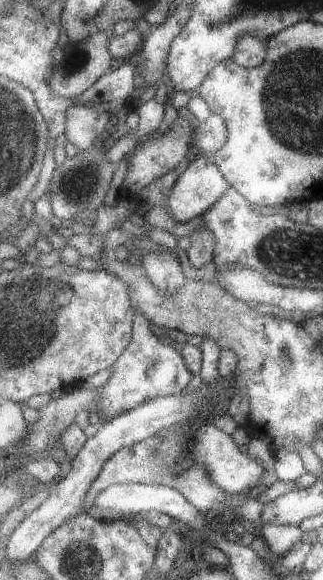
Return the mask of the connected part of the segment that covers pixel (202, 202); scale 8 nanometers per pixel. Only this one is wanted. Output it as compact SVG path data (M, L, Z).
M196 154L195 158L182 170L179 179L172 188L170 197L167 197L166 210L176 223L188 222L196 217L200 218L212 210L222 197L229 193L230 187L225 172L211 157Z

